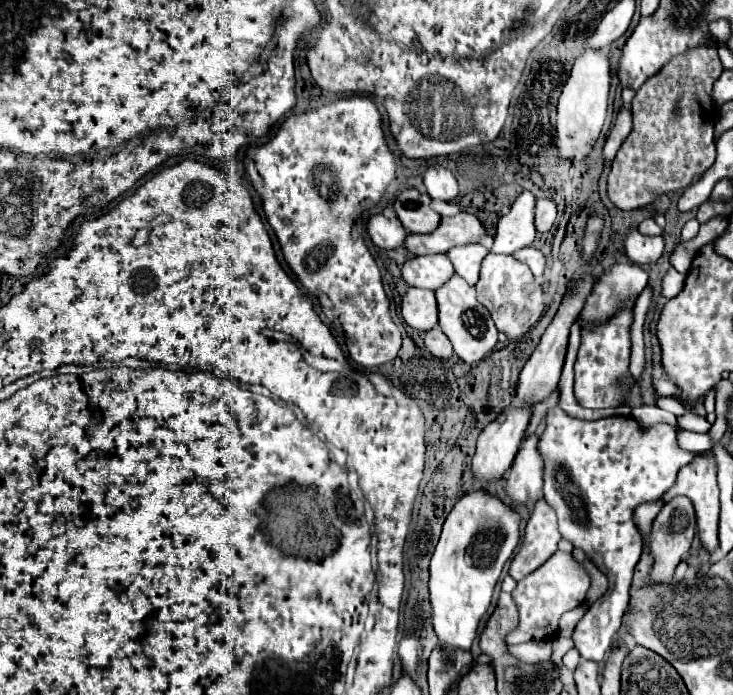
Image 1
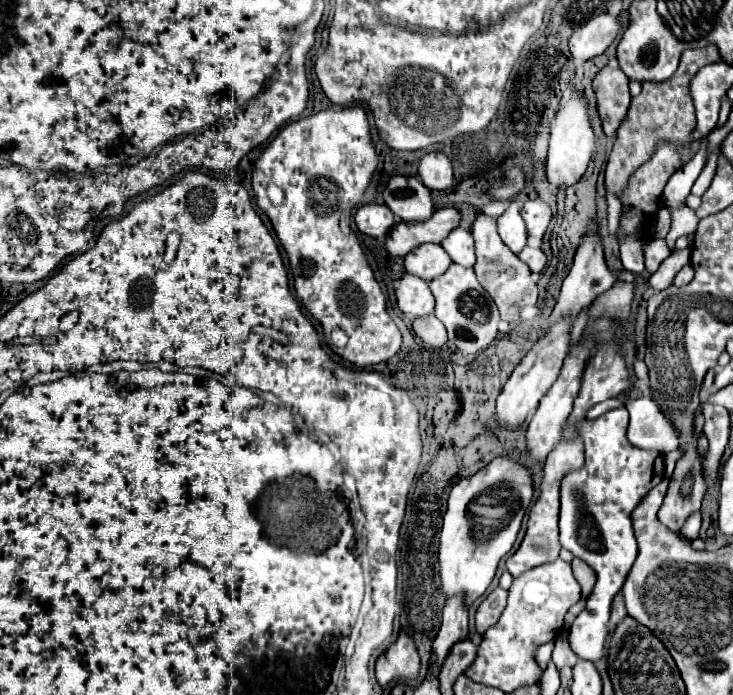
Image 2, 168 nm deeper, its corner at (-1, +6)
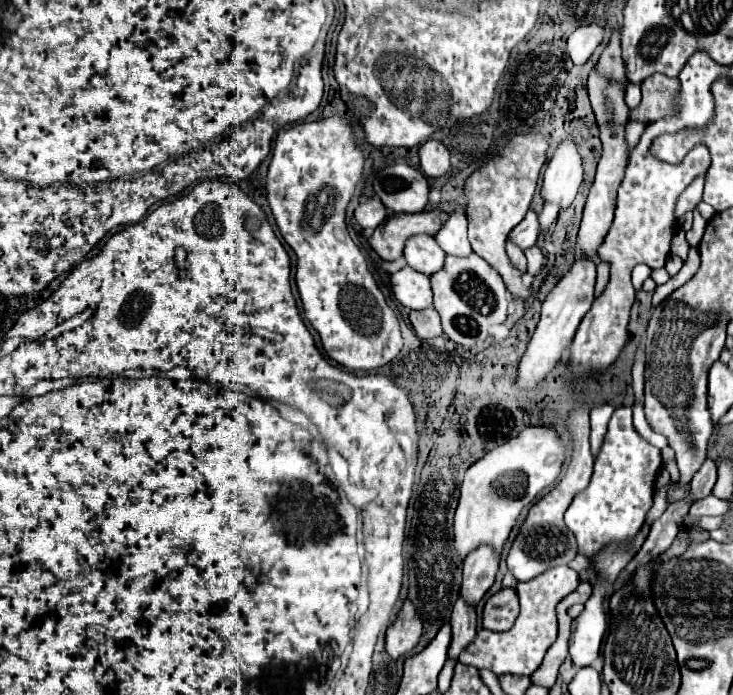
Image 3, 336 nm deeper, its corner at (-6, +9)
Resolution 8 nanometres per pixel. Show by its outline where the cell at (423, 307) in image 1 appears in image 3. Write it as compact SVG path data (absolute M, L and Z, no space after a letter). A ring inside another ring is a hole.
M403 267L403 269L395 271L389 277L389 283L391 283L391 291L393 291L395 299L403 307L425 309L433 301L429 277L411 269L411 267Z

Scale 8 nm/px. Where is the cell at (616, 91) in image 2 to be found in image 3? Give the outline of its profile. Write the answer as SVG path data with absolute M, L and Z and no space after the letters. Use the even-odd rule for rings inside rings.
M613 29L609 43L605 45L597 69L601 69L603 73L607 73L613 81L625 81L625 67L623 67L623 59L621 59L621 47L619 47L619 31Z

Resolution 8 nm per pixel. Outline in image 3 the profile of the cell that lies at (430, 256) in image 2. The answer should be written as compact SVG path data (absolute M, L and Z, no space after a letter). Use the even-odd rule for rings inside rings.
M425 233L409 237L405 241L403 255L409 267L425 275L433 275L437 269L441 269L445 259L445 251L437 245L437 241L431 235Z

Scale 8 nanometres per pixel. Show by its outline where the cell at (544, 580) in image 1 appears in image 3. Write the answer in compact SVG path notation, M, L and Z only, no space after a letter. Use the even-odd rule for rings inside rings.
M553 567L539 577L517 583L515 591L519 595L521 603L521 613L515 621L515 625L505 631L505 633L493 633L487 629L481 629L473 643L459 655L459 661L465 665L473 665L477 669L489 669L495 675L505 675L505 673L515 673L515 675L533 675L547 649L553 645L557 639L557 615L555 615L555 605L567 597L571 591L575 591L579 585L579 575L571 567Z

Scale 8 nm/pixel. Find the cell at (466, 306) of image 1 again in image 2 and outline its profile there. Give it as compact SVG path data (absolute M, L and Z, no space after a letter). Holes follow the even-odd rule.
M452 264L442 276L430 282L430 290L436 298L436 316L448 330L450 344L454 344L462 354L478 354L488 348L498 336L498 308L494 300L478 284L472 268L462 268Z

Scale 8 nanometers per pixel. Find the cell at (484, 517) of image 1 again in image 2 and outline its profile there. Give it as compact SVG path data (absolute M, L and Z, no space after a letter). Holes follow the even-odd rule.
M494 458L486 468L454 484L448 496L444 526L440 530L438 564L442 592L448 598L460 596L472 604L490 586L498 562L508 554L520 532L522 518L532 500L530 472L510 458Z

